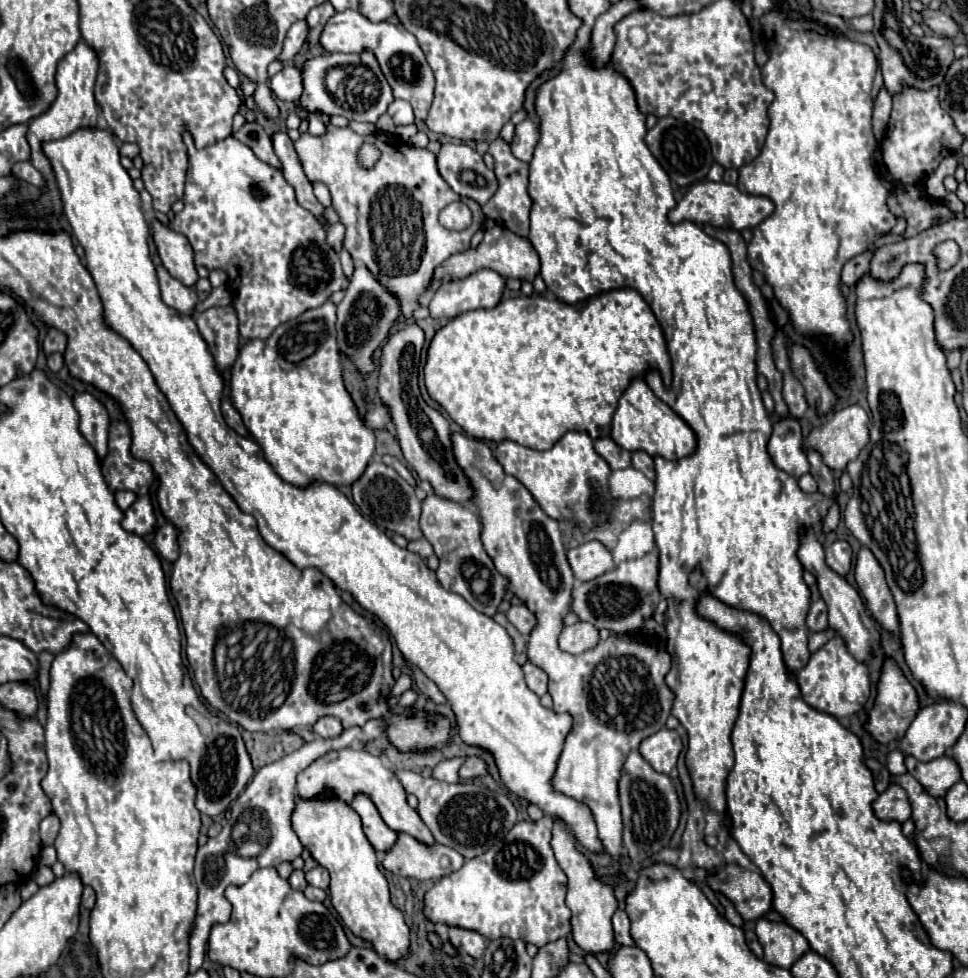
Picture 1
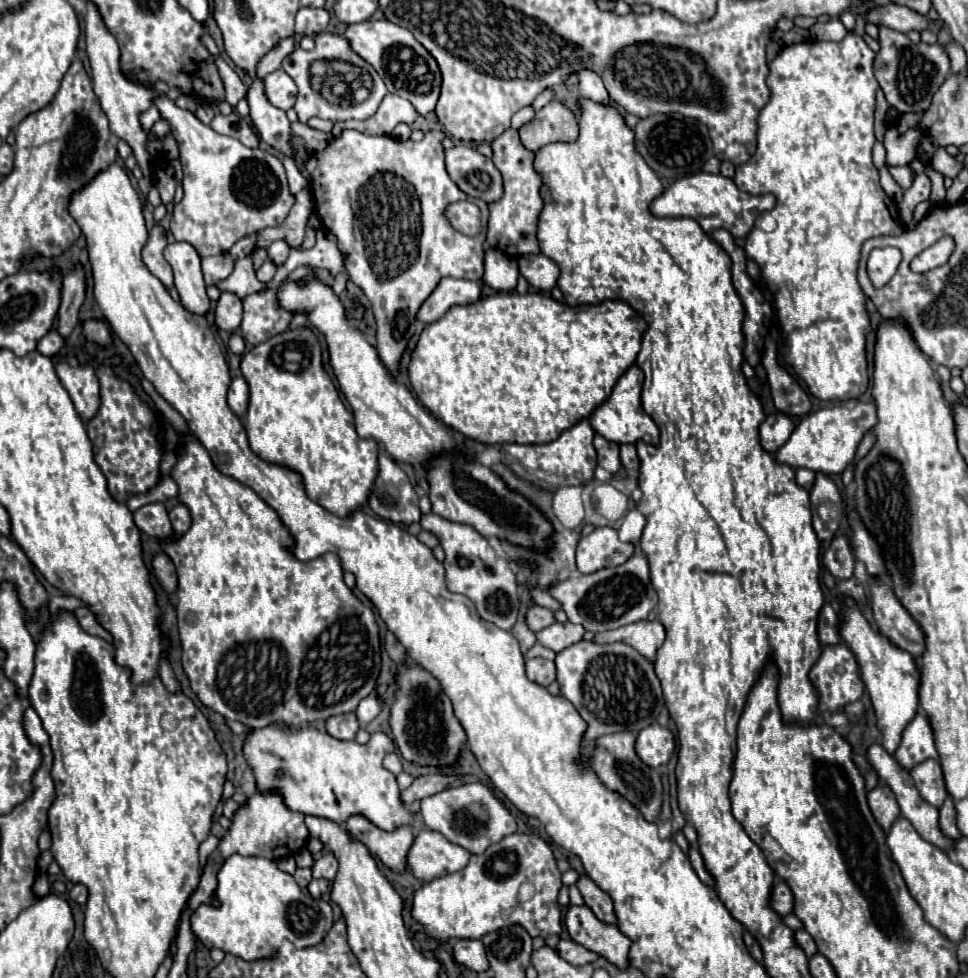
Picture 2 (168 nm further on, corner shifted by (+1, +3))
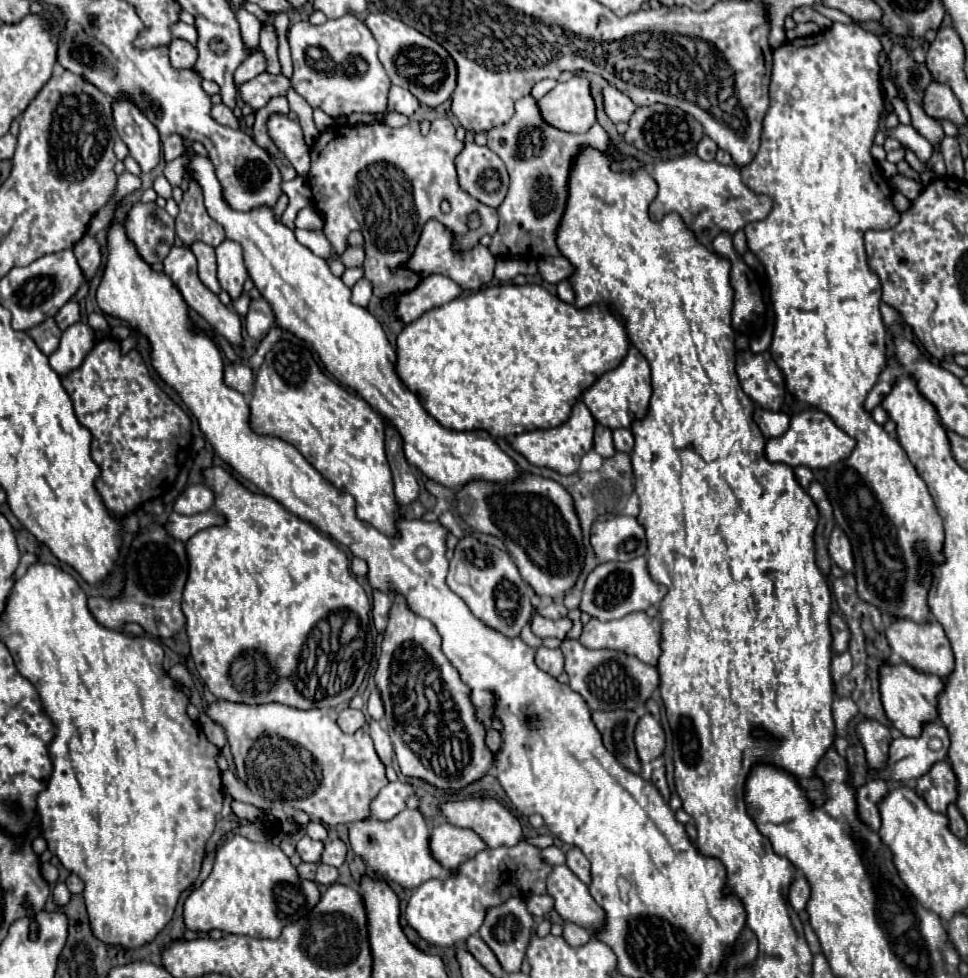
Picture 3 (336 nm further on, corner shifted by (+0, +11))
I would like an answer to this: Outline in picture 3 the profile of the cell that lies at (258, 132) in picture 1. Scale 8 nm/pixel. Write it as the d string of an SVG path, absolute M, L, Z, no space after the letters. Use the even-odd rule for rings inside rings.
M218 103L218 105L212 105L212 111L210 111L212 119L224 127L230 127L230 129L238 129L238 119L234 117L234 113L224 105L224 103Z

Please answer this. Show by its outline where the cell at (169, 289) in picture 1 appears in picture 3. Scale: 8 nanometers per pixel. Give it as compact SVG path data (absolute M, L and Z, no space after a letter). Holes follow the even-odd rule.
M134 203L124 217L128 239L136 245L138 255L146 263L160 263L172 249L176 239L174 219L156 203Z

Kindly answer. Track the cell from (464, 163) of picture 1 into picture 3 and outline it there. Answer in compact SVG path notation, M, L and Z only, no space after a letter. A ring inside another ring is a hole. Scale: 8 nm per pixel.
M466 143L456 159L460 187L488 207L498 207L508 191L508 173L502 159L488 147Z

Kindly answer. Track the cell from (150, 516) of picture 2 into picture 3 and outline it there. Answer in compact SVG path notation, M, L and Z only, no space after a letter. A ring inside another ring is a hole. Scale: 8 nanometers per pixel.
M208 509L204 513L196 513L196 515L180 515L180 513L172 513L168 517L166 529L168 533L172 533L176 539L180 541L188 541L192 535L196 535L198 531L204 531L208 527L216 527L216 525L224 525L226 519L224 515L220 515L216 509Z

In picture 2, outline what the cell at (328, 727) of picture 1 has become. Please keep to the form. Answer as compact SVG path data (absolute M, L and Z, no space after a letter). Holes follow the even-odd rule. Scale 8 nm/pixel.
M347 713L347 715L333 715L325 721L325 729L329 735L333 735L335 739L353 739L355 733L359 731L359 721L355 717L355 713Z

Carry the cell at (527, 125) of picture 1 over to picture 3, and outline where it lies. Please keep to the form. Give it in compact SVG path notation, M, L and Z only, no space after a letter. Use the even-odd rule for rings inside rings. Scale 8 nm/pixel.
M574 75L558 83L540 101L544 121L568 133L586 133L596 123L596 103L590 95L590 79Z

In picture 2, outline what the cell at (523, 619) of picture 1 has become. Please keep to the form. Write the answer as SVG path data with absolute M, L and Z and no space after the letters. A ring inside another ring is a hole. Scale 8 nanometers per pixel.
M531 605L531 607L527 609L525 621L527 621L527 627L529 627L533 633L537 633L537 631L549 627L551 623L555 623L551 609L545 609L545 607L539 607L539 605Z

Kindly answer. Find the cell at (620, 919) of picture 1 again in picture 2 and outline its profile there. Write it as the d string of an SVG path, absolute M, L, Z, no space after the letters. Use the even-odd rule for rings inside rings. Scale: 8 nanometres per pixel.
M581 875L581 879L577 881L577 887L585 899L585 905L595 913L595 917L599 921L603 921L607 925L617 925L613 901L605 891L601 891L587 875Z

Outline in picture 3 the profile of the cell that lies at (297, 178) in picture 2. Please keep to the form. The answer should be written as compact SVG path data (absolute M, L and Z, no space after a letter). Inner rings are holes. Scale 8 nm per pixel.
M226 239L214 251L218 257L218 281L222 289L228 291L232 299L240 297L242 285L248 279L241 245L236 241Z

